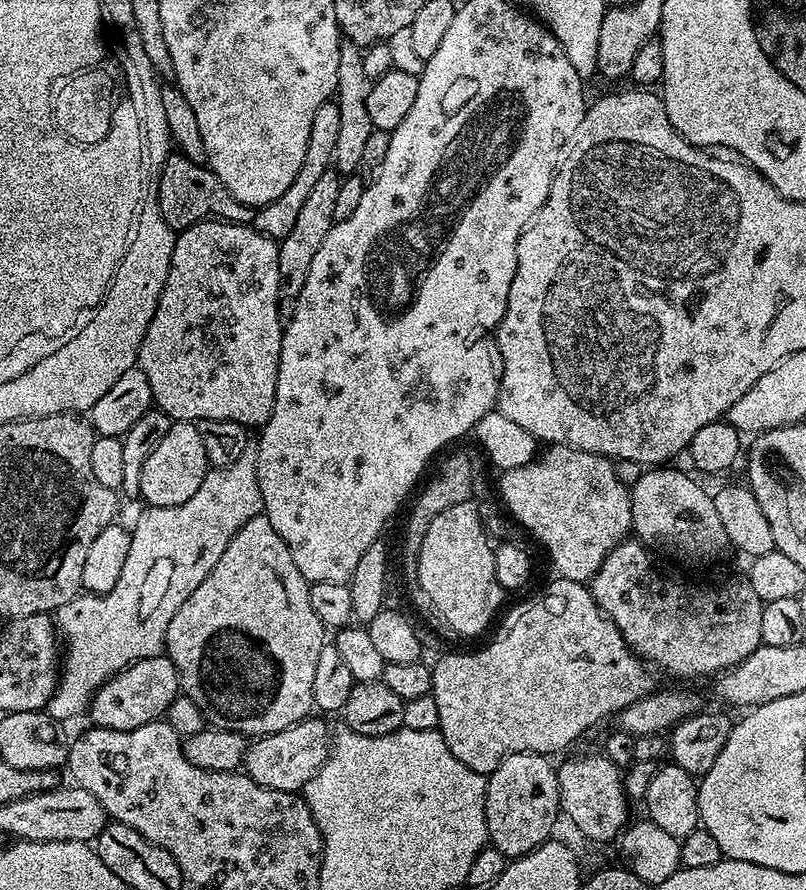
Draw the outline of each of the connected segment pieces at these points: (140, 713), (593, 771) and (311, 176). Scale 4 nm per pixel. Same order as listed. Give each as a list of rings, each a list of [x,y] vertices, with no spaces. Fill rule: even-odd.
[[[167,654],[151,656],[148,660],[139,660],[123,668],[117,676],[112,676],[92,696],[87,715],[92,716],[91,723],[97,728],[110,730],[134,730],[151,720],[161,719],[167,713],[170,702],[181,695],[180,675],[174,662]]]
[[[603,754],[572,756],[556,769],[560,791],[560,811],[588,840],[608,844],[617,839],[630,823],[630,801],[624,793],[621,765]]]
[[[330,99],[314,114],[314,123],[310,126],[310,142],[306,142],[306,158],[302,162],[302,170],[294,174],[294,182],[290,182],[290,187],[274,202],[255,209],[254,226],[262,234],[273,238],[283,238],[290,234],[290,229],[294,227],[294,222],[298,218],[298,213],[302,210],[302,205],[306,203],[306,198],[310,195],[310,189],[333,167],[333,154],[335,143],[338,137],[338,130],[341,125],[341,115],[336,105],[335,99]]]

